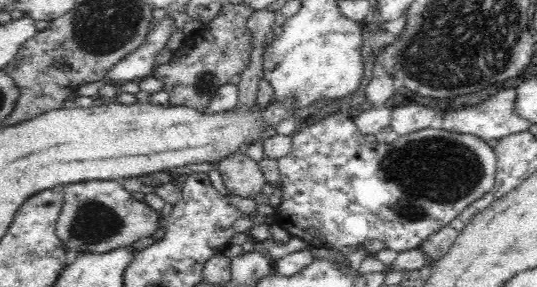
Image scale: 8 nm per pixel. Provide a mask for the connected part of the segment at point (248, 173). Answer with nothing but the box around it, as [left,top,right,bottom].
[218,151,268,199]

